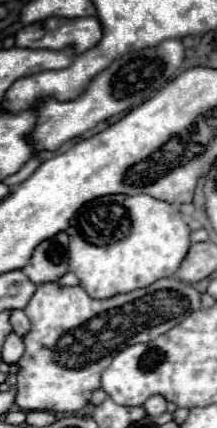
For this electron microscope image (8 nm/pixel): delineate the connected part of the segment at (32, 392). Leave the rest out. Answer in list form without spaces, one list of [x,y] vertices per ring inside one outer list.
[[[172,277],[160,279],[150,287],[136,289],[126,295],[110,297],[110,299],[92,299],[82,287],[58,287],[54,283],[38,285],[30,305],[24,309],[32,331],[24,337],[26,351],[18,365],[22,367],[18,377],[18,397],[16,403],[22,411],[78,411],[88,405],[88,399],[94,389],[100,387],[100,373],[110,365],[112,357],[134,345],[134,343],[148,343],[158,335],[166,333],[174,325],[182,323],[190,313],[200,309],[200,293],[190,285],[176,281]]]

